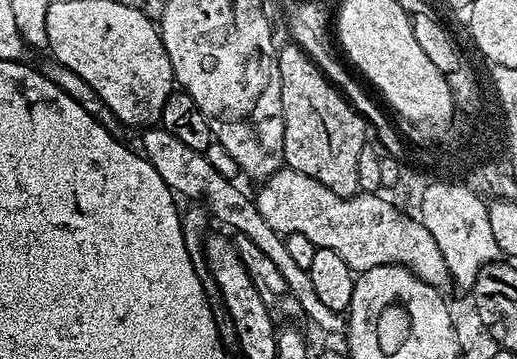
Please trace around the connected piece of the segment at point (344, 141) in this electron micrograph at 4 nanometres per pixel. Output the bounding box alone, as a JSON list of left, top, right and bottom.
[278,42,368,195]

